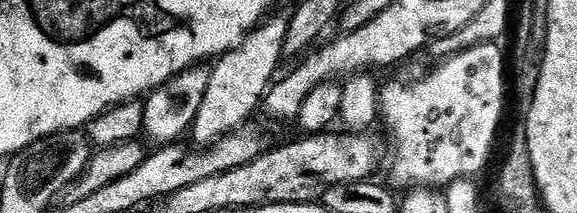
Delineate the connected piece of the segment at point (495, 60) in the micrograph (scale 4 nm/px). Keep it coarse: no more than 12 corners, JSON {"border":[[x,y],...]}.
{"border":[[498,42],[382,84],[391,179],[482,173],[503,102]]}

